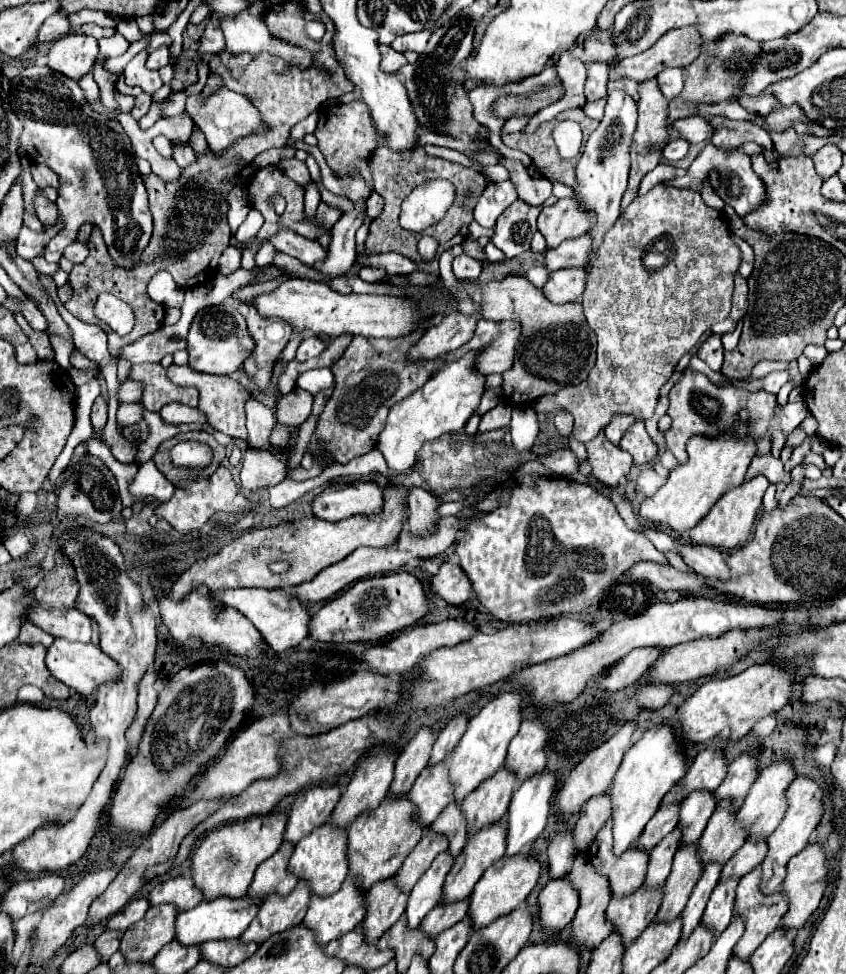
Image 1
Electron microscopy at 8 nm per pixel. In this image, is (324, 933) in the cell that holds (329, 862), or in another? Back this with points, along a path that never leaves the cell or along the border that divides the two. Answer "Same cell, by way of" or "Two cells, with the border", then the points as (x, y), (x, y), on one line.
Two cells, with the border (312, 894), (323, 897), (335, 894), (336, 892), (338, 892), (338, 890), (340, 890), (342, 884), (344, 883), (344, 880), (349, 875)

